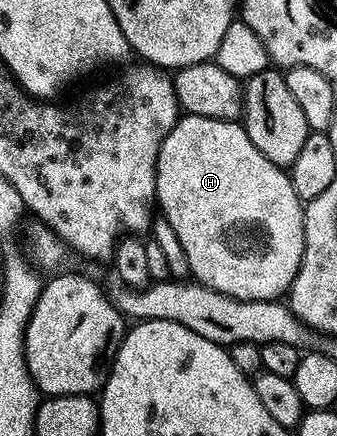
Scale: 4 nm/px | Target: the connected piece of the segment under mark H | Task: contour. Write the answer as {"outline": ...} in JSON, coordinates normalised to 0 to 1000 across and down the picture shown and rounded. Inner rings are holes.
{"outline":[[[540,264],[528,273],[525,287],[507,298],[507,307],[496,307],[496,317],[472,344],[460,468],[475,493],[490,495],[496,509],[507,514],[510,525],[528,539],[531,557],[543,564],[543,580],[552,583],[561,603],[561,622],[582,649],[611,651],[626,665],[712,688],[822,688],[855,672],[858,658],[869,654],[869,640],[881,635],[881,622],[905,580],[905,479],[899,463],[884,454],[875,427],[858,411],[849,388],[816,381],[816,372],[780,362],[780,353],[769,353],[757,326],[745,326],[745,317],[706,278]]]}

